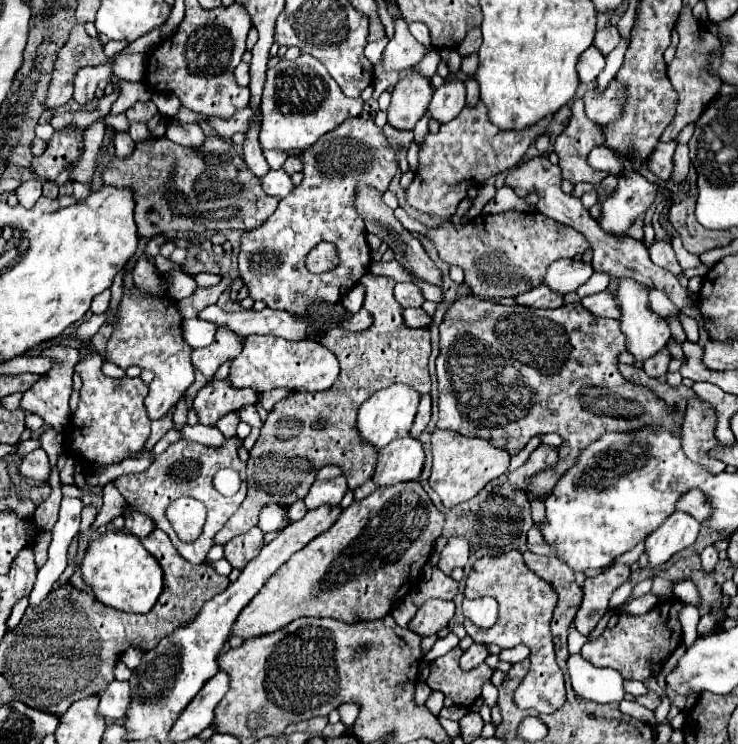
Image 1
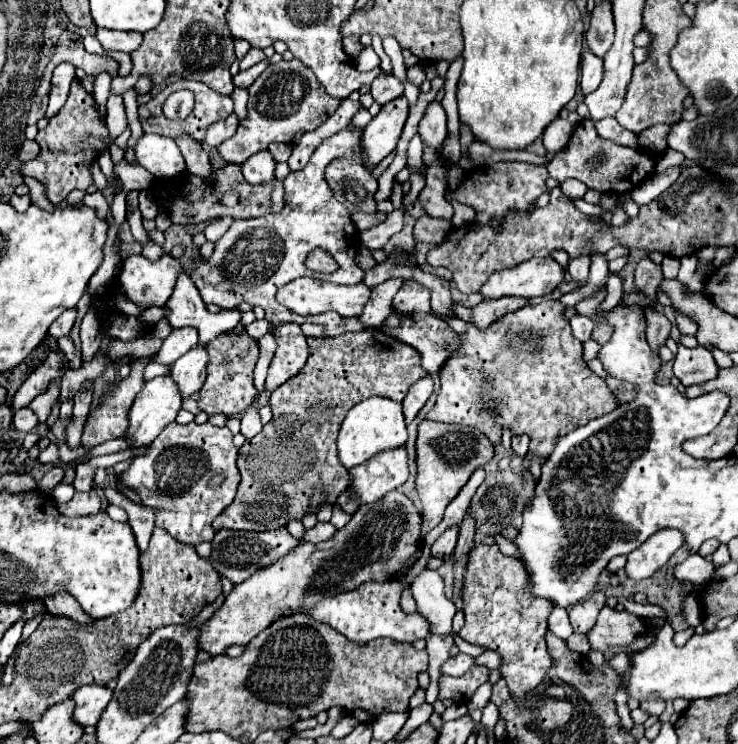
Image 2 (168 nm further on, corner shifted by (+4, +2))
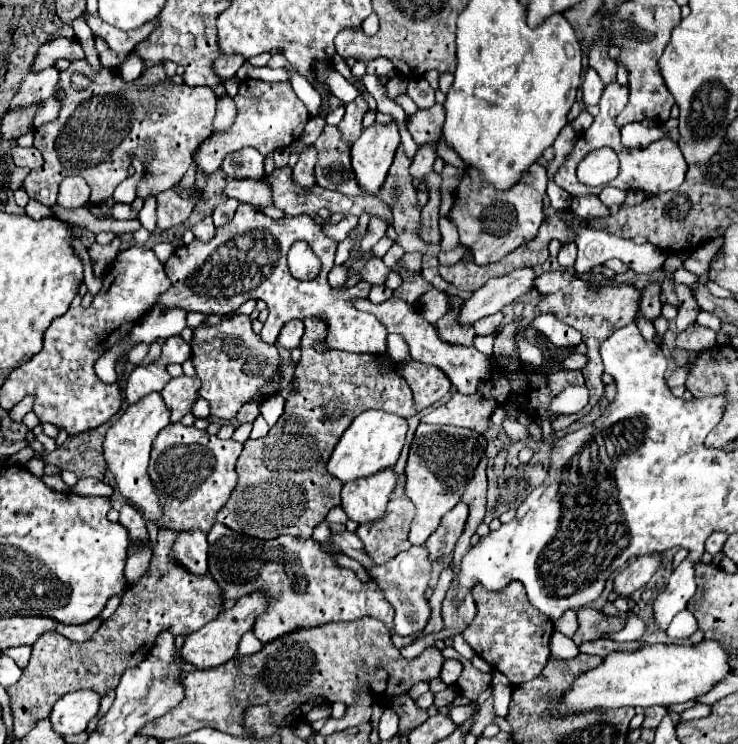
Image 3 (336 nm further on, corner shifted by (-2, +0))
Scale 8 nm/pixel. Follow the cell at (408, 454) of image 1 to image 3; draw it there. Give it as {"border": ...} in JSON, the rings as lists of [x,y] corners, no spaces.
{"border":[[[386,468],[368,478],[346,482],[342,488],[342,508],[348,518],[358,524],[380,518],[386,512],[386,504],[396,488],[396,480],[396,472]]]}

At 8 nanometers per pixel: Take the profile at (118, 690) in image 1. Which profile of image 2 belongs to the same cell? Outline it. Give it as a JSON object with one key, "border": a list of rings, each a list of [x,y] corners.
{"border":[[[86,684],[78,690],[74,690],[74,722],[82,726],[94,726],[98,722],[98,716],[104,712],[106,704],[112,698],[112,690],[98,684]]]}

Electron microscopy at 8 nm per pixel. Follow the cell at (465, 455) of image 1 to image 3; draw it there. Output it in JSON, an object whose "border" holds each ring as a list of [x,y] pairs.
{"border":[[[438,424],[418,426],[406,464],[406,496],[416,506],[416,516],[408,536],[412,544],[424,544],[440,526],[442,516],[460,502],[464,488],[472,480],[472,474],[486,452],[486,444],[486,438],[476,430]]]}

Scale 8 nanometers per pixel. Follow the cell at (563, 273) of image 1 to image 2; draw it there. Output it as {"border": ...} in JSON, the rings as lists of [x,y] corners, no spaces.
{"border":[[[550,256],[534,258],[514,268],[494,272],[486,280],[486,284],[482,284],[480,294],[484,300],[504,296],[520,296],[520,298],[544,296],[552,292],[562,282],[562,278],[564,268],[556,260],[552,260]]]}

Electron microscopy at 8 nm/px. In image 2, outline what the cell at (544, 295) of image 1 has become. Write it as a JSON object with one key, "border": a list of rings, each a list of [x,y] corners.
{"border":[[[508,296],[508,298],[502,298],[502,300],[486,300],[486,302],[480,302],[474,308],[466,308],[466,306],[456,304],[454,306],[454,314],[458,318],[462,318],[464,322],[476,324],[478,328],[488,328],[490,324],[494,324],[494,320],[500,320],[504,314],[514,312],[514,310],[518,310],[518,308],[522,308],[527,304],[527,298]]]}

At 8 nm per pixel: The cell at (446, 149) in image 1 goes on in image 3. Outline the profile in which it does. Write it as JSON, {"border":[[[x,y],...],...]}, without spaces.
{"border":[[[448,214],[440,218],[440,232],[442,232],[442,242],[440,242],[442,250],[452,250],[454,246],[458,246],[456,222],[452,222],[452,218]]]}

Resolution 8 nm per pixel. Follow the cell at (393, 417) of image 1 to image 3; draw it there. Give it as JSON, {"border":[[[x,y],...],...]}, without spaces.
{"border":[[[364,410],[362,414],[358,414],[352,420],[348,430],[340,438],[340,442],[336,444],[326,468],[338,480],[350,482],[350,480],[356,480],[356,478],[370,476],[370,474],[382,470],[382,468],[394,466],[400,452],[402,452],[406,432],[408,432],[406,418],[396,416],[396,414],[388,414],[384,410]]]}

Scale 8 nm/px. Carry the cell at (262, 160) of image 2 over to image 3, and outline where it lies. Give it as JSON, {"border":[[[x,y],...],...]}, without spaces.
{"border":[[[244,148],[244,150],[238,150],[236,154],[228,154],[228,158],[224,158],[222,170],[230,178],[256,178],[256,180],[260,180],[266,174],[264,172],[264,156],[258,150]]]}

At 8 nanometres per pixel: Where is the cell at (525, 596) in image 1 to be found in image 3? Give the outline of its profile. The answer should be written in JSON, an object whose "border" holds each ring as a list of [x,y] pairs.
{"border":[[[510,582],[504,590],[492,592],[482,584],[472,590],[478,608],[476,618],[466,626],[462,638],[474,648],[474,652],[484,658],[494,670],[502,672],[514,686],[534,680],[548,662],[550,656],[550,636],[554,632],[552,622],[546,614],[540,614],[524,594],[522,582]]]}

